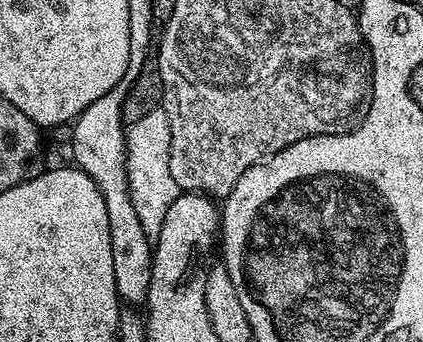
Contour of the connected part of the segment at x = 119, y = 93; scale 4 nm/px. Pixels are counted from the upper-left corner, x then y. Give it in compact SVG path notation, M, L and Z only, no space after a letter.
M123 81L115 89L111 89L111 93L103 93L99 101L94 101L93 104L87 105L87 109L83 109L83 113L78 115L73 123L75 137L71 151L72 162L93 178L107 205L107 225L111 229L111 257L115 264L117 293L124 304L141 305L151 289L155 247L151 236L143 233L143 225L139 225L139 213L135 213L135 205L131 205L129 200L129 182L125 168L126 132L123 130L121 118L121 110L129 89L130 84Z

